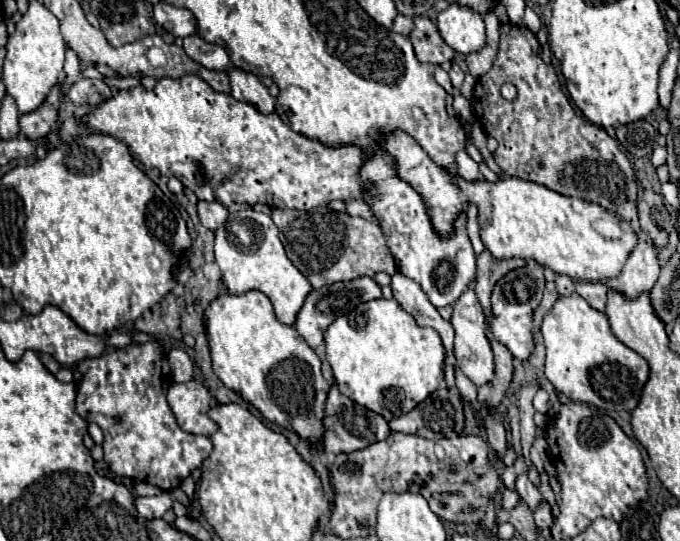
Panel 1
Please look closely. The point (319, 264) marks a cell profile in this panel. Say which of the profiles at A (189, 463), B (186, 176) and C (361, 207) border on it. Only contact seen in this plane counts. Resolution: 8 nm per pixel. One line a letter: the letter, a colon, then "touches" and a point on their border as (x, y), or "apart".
A: apart
B: touches (299, 209)
C: touches (363, 217)

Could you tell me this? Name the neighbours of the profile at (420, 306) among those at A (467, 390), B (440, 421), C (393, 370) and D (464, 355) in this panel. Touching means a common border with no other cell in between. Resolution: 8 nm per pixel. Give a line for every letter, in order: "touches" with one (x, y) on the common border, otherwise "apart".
A: touches (454, 377)
B: touches (448, 387)
C: touches (429, 327)
D: touches (454, 343)

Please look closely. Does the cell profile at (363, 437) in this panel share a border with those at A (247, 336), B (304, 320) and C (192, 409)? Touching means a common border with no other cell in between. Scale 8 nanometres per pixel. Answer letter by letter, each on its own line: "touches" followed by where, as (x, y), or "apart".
A: touches (325, 412)
B: apart
C: apart

